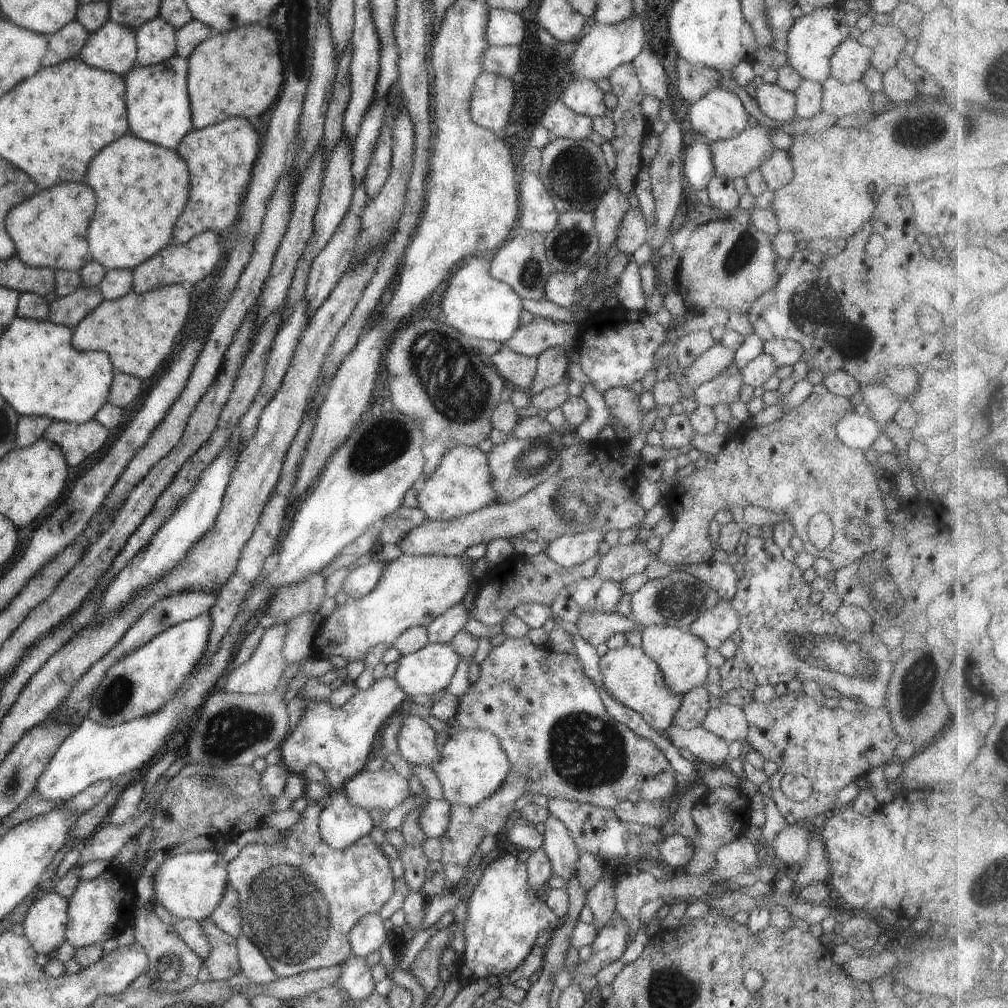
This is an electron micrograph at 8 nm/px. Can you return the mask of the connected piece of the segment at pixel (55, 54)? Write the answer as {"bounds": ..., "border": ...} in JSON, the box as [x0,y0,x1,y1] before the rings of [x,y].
{"bounds":[44,18,89,66],"border":[[[75,18],[72,23],[65,24],[60,31],[48,36],[48,62],[44,66],[60,63],[70,59],[79,59],[81,50],[89,40],[89,33]]]}

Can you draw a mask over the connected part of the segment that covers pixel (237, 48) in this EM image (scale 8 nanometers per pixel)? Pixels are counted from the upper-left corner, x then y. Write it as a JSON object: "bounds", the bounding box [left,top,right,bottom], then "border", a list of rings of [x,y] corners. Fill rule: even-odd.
{"bounds":[187,23,283,129],"border":[[[266,23],[247,24],[228,32],[218,33],[203,40],[187,56],[187,89],[194,129],[201,129],[232,117],[254,120],[264,110],[271,110],[283,83],[282,58],[279,37]]]}

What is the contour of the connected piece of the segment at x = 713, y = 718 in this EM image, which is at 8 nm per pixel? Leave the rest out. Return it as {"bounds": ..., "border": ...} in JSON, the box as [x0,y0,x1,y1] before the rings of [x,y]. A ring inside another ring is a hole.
{"bounds":[701,703,749,743],"border":[[[724,703],[717,708],[710,707],[702,719],[701,726],[729,743],[736,740],[744,741],[749,727],[741,707]]]}

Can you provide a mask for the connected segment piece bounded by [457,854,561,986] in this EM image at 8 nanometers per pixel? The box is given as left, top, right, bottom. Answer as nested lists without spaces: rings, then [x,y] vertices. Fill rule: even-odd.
[[[509,854],[492,861],[489,867],[482,871],[479,881],[469,894],[469,906],[463,911],[466,918],[463,931],[465,948],[457,966],[457,978],[461,986],[513,971],[530,954],[540,932],[554,932],[560,925],[561,920],[548,908],[545,899],[538,895],[527,880],[526,863]]]

